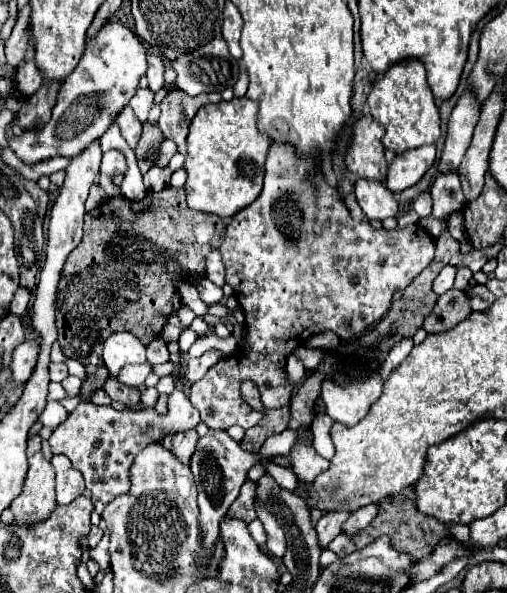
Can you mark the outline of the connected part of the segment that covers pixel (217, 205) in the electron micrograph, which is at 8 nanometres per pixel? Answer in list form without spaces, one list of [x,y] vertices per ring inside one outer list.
[[[242,97],[232,101],[208,103],[198,109],[190,123],[186,169],[186,201],[188,207],[202,213],[212,213],[230,219],[240,209],[248,207],[262,191],[264,161],[270,147],[270,137],[258,131],[258,105]]]

